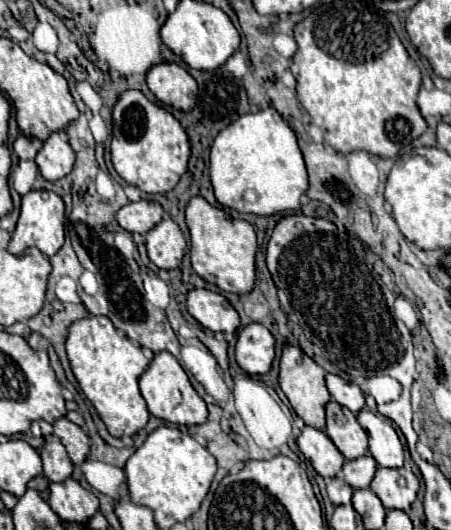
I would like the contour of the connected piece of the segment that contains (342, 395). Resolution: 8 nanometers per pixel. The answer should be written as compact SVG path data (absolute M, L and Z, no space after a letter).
M334 373L326 375L326 385L328 385L328 391L330 391L332 399L336 399L340 405L348 407L352 413L358 413L366 405L364 393L358 385L350 383L350 381L344 381L342 377L338 377Z

